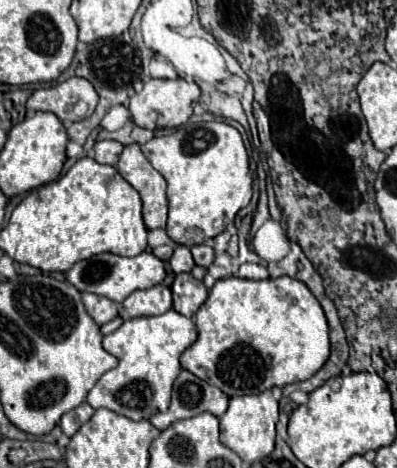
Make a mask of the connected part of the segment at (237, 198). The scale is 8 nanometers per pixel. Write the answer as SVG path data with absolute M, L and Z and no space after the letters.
M186 123L170 135L150 139L142 153L166 179L166 233L178 245L192 247L220 235L252 199L249 155L242 135L228 123Z

